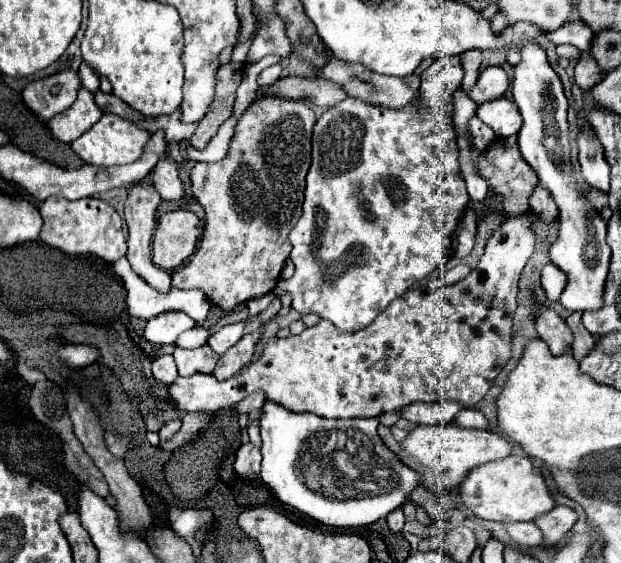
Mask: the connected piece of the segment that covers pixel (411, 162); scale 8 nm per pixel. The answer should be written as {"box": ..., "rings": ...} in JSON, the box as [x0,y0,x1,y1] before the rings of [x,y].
{"box":[274,56,468,332],"rings":[[[442,56],[436,58],[434,64],[430,68],[426,68],[420,74],[420,88],[418,88],[418,102],[414,106],[408,108],[384,108],[384,106],[376,106],[376,104],[368,104],[360,98],[346,98],[340,104],[328,108],[318,122],[314,124],[314,136],[312,136],[312,166],[308,170],[306,176],[306,200],[304,200],[304,214],[300,216],[298,224],[294,226],[294,230],[290,232],[290,242],[292,242],[292,262],[296,266],[296,272],[290,280],[280,282],[274,288],[276,296],[282,296],[284,292],[292,294],[292,308],[300,314],[308,314],[314,312],[324,320],[330,320],[336,328],[344,330],[344,332],[356,332],[364,326],[368,326],[382,310],[386,310],[386,306],[402,296],[414,282],[422,280],[424,276],[428,276],[432,270],[442,268],[454,256],[454,232],[458,222],[464,216],[464,210],[468,206],[468,192],[466,192],[466,184],[464,178],[460,174],[460,166],[458,166],[458,146],[456,146],[456,132],[452,126],[452,110],[454,110],[454,92],[460,88],[464,78],[464,68],[462,68],[462,60],[460,56]]]}

